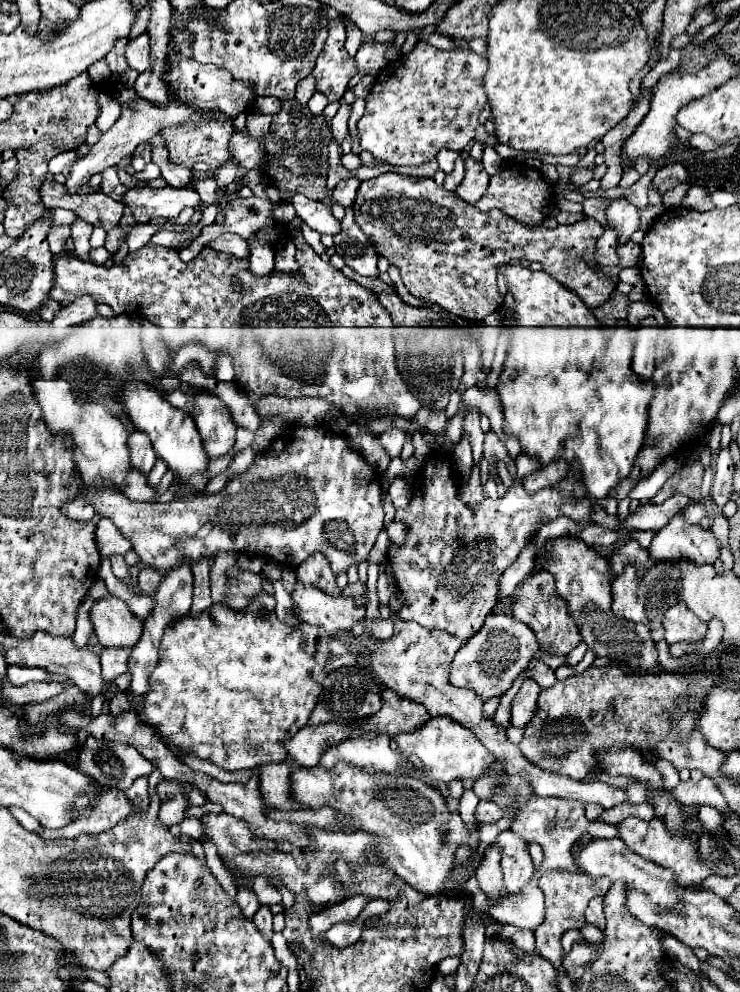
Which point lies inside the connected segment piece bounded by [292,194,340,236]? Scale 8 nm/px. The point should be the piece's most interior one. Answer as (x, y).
(317, 215)

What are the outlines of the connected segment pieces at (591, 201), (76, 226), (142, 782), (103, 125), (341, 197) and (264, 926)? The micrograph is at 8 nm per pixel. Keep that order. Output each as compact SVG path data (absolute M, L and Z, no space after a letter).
M586 198L582 205L586 216L594 218L603 226L607 225L605 210L608 204L603 198Z
M76 218L72 224L72 240L76 246L76 256L80 256L82 260L88 260L90 234L92 234L92 226L88 222L84 222L82 218Z
M138 778L138 780L128 788L126 798L132 802L132 806L134 806L138 812L148 810L148 804L150 804L150 798L148 798L148 780L146 780L146 778Z
M100 92L98 102L102 106L102 114L96 120L96 126L98 126L100 132L104 132L104 130L112 128L112 124L118 120L118 116L120 116L120 104L118 104L118 98L108 94L108 92Z
M344 178L344 180L340 180L338 186L332 190L332 200L338 202L338 204L342 204L344 208L352 206L354 198L356 198L358 186L360 186L358 178Z
M260 906L260 932L264 938L272 938L272 912L268 906Z

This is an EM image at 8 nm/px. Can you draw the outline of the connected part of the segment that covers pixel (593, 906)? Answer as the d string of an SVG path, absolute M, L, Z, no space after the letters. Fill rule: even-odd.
M602 896L598 898L592 898L592 902L588 904L588 910L586 910L586 922L604 930L606 926L606 920L604 920L604 910L602 910Z

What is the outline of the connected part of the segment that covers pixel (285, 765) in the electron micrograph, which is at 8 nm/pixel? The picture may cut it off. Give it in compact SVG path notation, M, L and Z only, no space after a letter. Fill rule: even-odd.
M286 758L278 764L264 764L260 770L260 788L264 802L278 810L300 810L290 798L290 766L292 758Z

